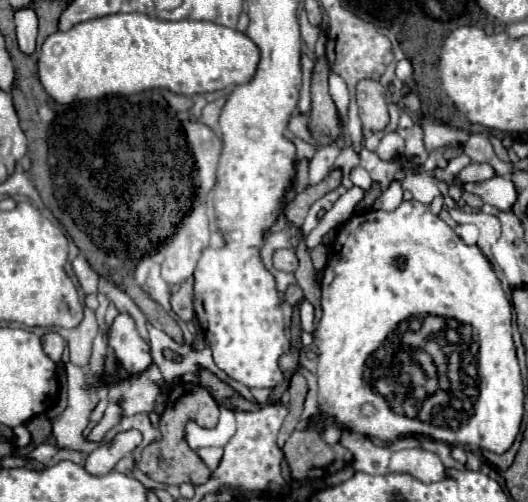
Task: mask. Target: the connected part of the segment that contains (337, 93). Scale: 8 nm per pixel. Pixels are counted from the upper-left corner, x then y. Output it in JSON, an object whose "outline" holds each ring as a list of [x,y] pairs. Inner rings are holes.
{"outline":[[[330,73],[330,97],[338,109],[338,119],[344,125],[346,113],[348,113],[348,89],[342,77],[336,77],[336,73]]]}

